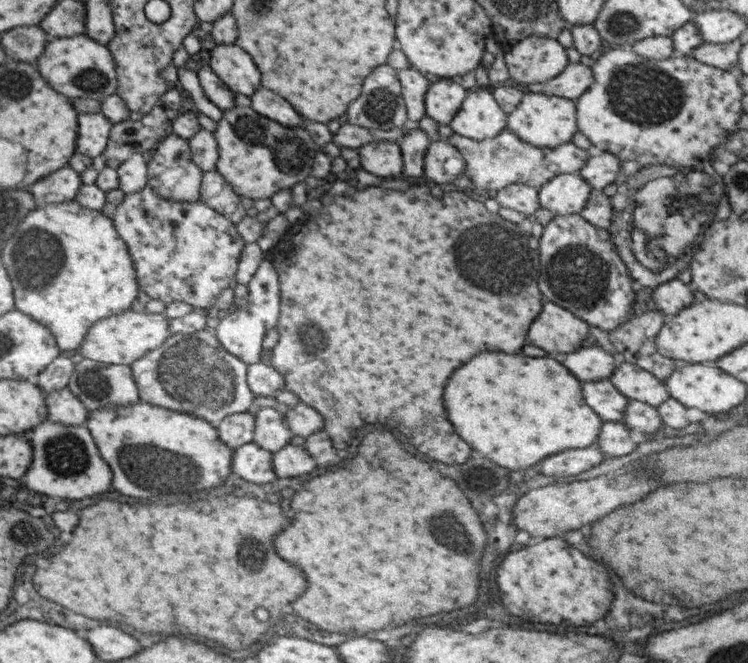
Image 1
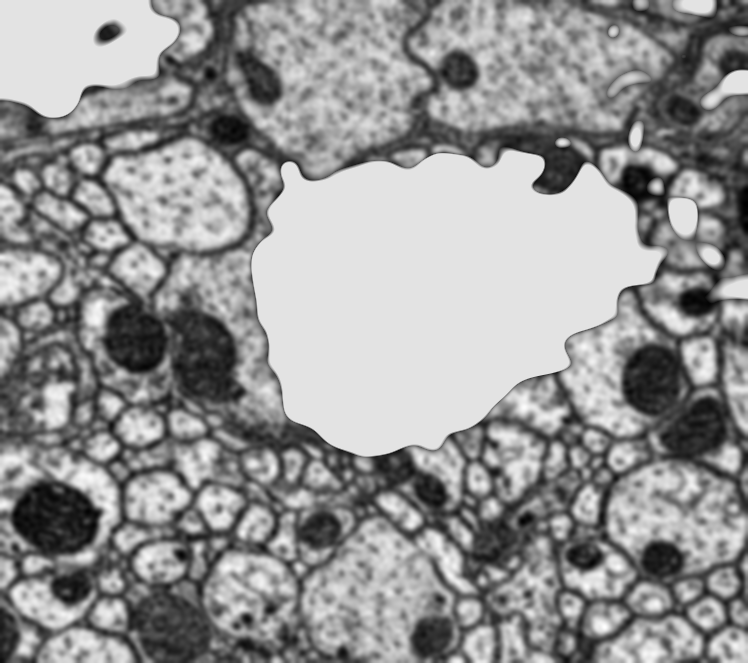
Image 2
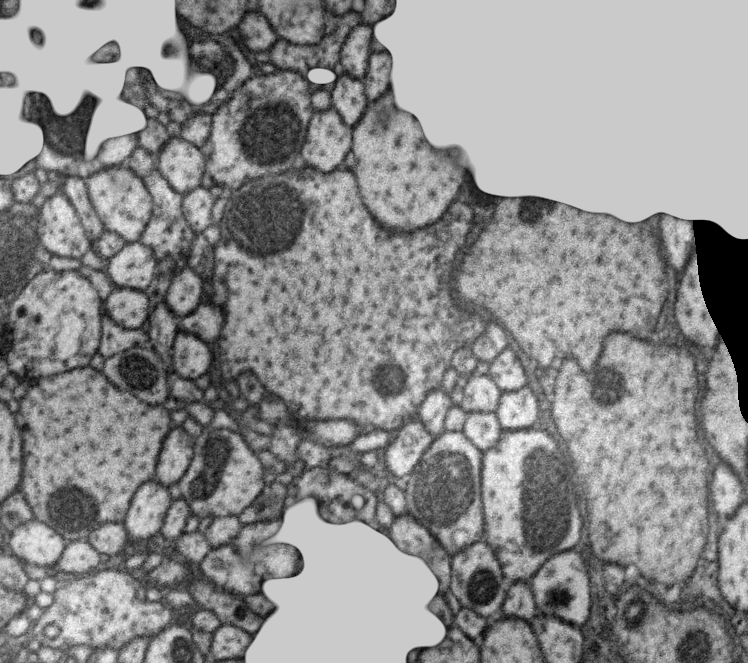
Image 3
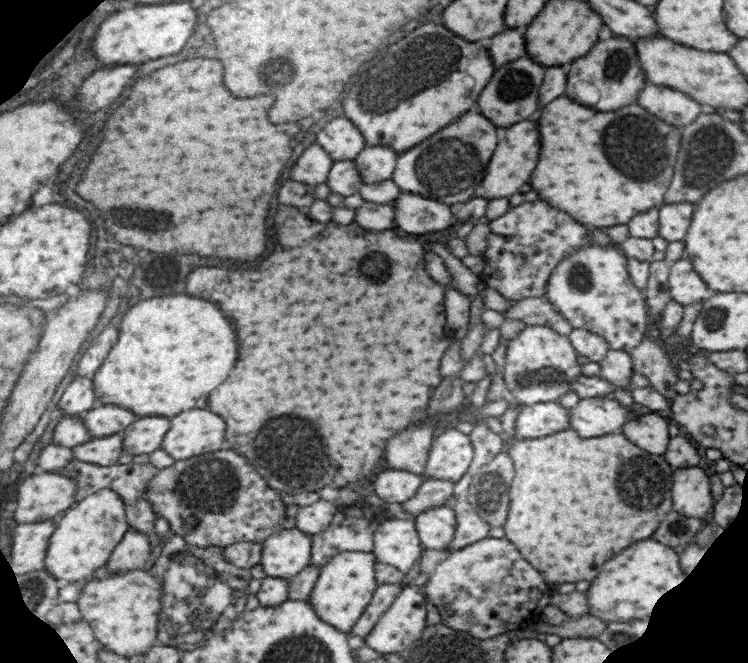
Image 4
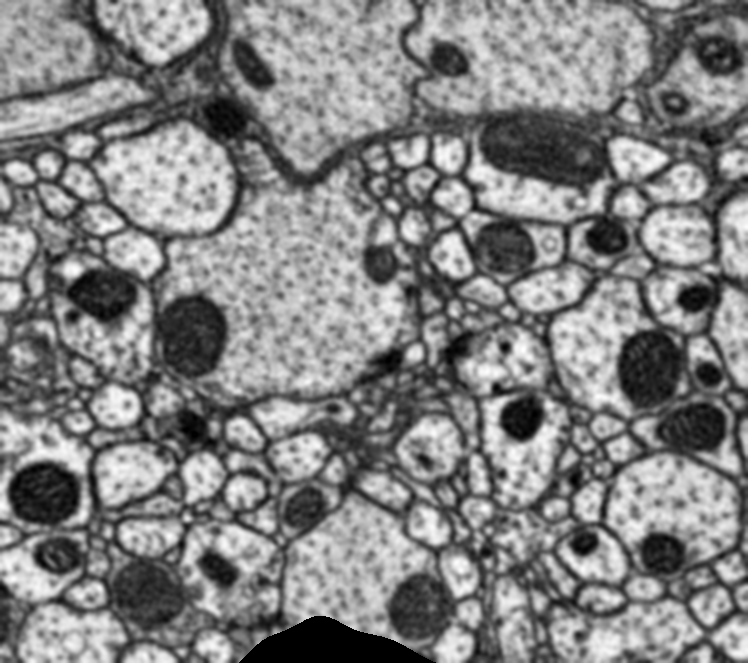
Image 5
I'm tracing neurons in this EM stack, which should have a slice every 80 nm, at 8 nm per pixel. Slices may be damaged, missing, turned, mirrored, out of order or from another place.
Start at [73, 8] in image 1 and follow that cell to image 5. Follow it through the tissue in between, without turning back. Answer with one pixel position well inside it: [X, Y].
[601, 599]

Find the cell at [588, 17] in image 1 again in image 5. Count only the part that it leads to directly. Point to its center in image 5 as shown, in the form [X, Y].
[91, 593]

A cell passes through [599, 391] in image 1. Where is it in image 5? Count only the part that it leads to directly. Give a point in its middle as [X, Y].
[78, 177]

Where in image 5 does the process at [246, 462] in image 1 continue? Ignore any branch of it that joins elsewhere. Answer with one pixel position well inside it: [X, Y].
[447, 153]

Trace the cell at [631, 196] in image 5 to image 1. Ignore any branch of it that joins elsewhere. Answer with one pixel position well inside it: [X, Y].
[62, 406]

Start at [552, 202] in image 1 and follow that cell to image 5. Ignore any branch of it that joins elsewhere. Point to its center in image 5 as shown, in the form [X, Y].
[115, 407]

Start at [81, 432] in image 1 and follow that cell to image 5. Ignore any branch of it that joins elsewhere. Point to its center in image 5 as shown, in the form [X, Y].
[631, 160]

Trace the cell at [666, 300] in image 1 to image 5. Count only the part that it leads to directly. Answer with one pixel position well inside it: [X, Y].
[6, 296]

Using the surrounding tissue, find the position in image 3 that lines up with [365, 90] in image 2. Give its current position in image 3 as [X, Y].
[563, 309]

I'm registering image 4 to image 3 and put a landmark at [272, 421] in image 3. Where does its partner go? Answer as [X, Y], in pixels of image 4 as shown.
[470, 349]

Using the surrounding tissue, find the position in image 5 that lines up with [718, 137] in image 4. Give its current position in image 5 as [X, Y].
[718, 420]

